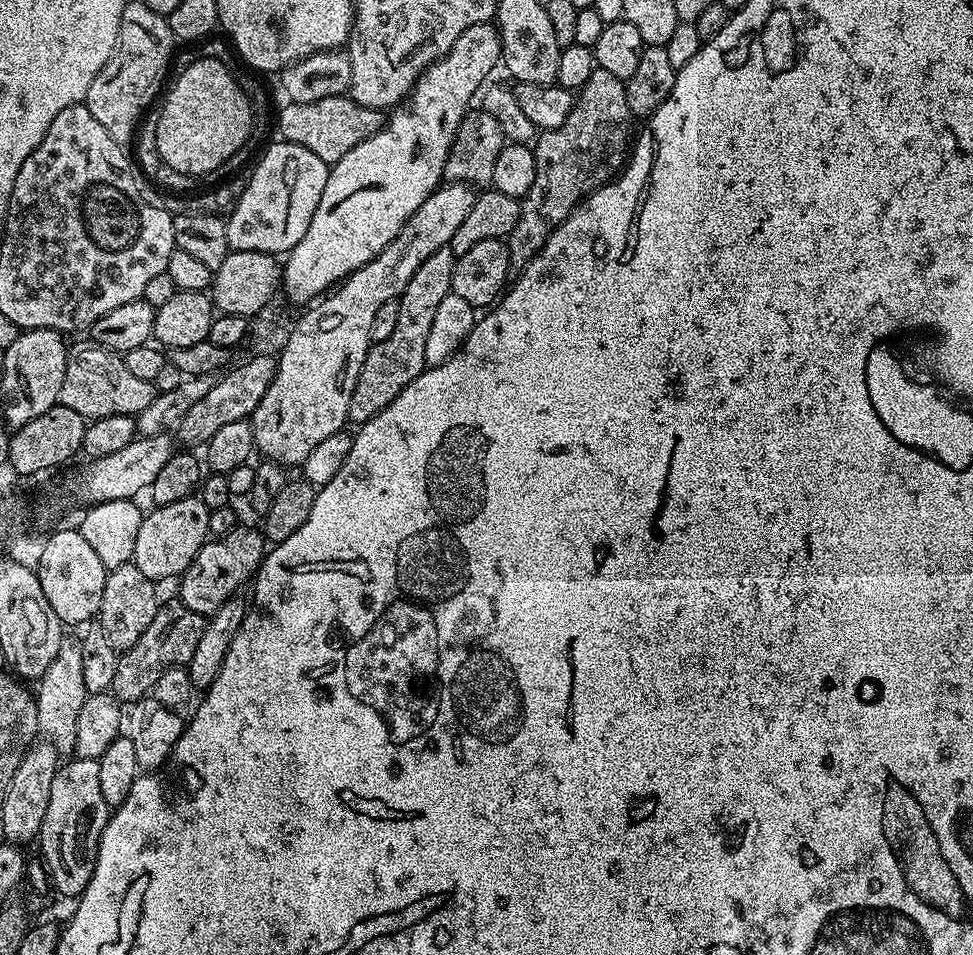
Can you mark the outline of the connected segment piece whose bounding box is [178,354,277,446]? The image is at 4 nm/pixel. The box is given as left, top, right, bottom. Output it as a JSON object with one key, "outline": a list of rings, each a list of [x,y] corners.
{"outline":[[[272,354],[262,355],[266,356],[252,356],[245,364],[240,364],[237,368],[229,367],[224,373],[229,372],[210,386],[210,394],[206,394],[206,398],[198,398],[198,402],[194,402],[190,410],[186,410],[186,414],[180,419],[178,425],[180,440],[184,443],[181,445],[207,445],[208,440],[214,438],[218,430],[222,430],[222,426],[227,426],[229,422],[248,420],[251,417],[258,402],[262,402],[262,394],[266,394],[266,390],[270,388],[270,382],[274,380],[276,373],[277,357]]]}

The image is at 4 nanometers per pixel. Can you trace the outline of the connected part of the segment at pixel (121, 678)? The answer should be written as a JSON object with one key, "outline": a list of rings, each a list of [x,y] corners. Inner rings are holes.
{"outline":[[[173,602],[161,603],[160,608],[154,614],[154,622],[146,626],[146,634],[134,642],[130,650],[119,653],[118,671],[114,673],[114,682],[110,689],[111,695],[121,702],[135,702],[162,678],[167,668],[187,665],[188,659],[194,654],[196,648],[201,647],[204,636],[205,617],[199,616],[186,605]]]}

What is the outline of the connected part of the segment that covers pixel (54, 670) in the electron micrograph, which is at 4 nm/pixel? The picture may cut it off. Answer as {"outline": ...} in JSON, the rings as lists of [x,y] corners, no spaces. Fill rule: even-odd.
{"outline":[[[65,638],[60,643],[54,662],[46,666],[46,674],[42,674],[35,685],[34,695],[43,739],[52,744],[61,757],[71,757],[76,751],[74,730],[78,726],[78,713],[82,710],[82,702],[86,702],[90,695],[86,690],[86,682],[82,679],[82,646],[79,639]]]}

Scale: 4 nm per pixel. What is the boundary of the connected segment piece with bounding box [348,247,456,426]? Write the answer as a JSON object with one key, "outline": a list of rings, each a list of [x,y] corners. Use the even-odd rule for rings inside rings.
{"outline":[[[451,247],[438,250],[414,270],[414,278],[406,286],[404,293],[399,296],[398,322],[394,325],[394,331],[390,338],[375,341],[369,347],[366,354],[366,362],[362,362],[362,370],[358,374],[358,382],[354,386],[354,394],[350,394],[350,410],[348,419],[353,425],[364,424],[370,418],[374,418],[414,378],[424,373],[426,367],[426,337],[430,335],[430,326],[434,323],[434,313],[438,311],[438,305],[442,298],[446,298],[452,290],[452,275],[456,265],[456,255]]]}

